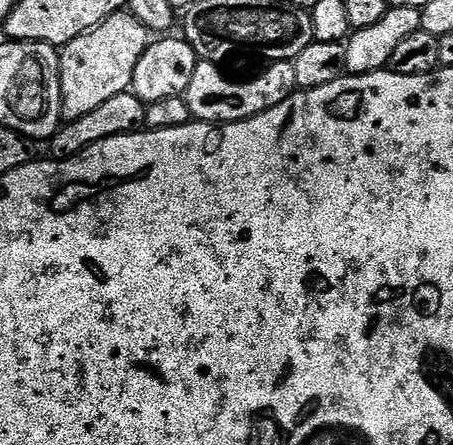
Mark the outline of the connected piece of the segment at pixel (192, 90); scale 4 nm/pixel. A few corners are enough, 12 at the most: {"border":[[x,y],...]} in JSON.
{"border":[[199,61],[184,98],[197,122],[239,123],[299,90],[293,62],[247,83]]}

